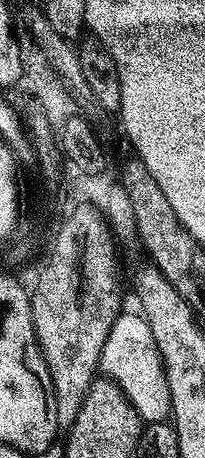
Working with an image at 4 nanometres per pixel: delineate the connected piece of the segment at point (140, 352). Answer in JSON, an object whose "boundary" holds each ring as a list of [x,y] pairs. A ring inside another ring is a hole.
{"boundary":[[[121,311],[120,317],[114,322],[106,338],[106,346],[102,346],[99,371],[124,391],[141,421],[163,424],[172,414],[170,386],[166,382],[162,358],[158,354],[158,346],[154,346],[154,334],[150,334],[150,326],[143,316],[132,312]]]}

